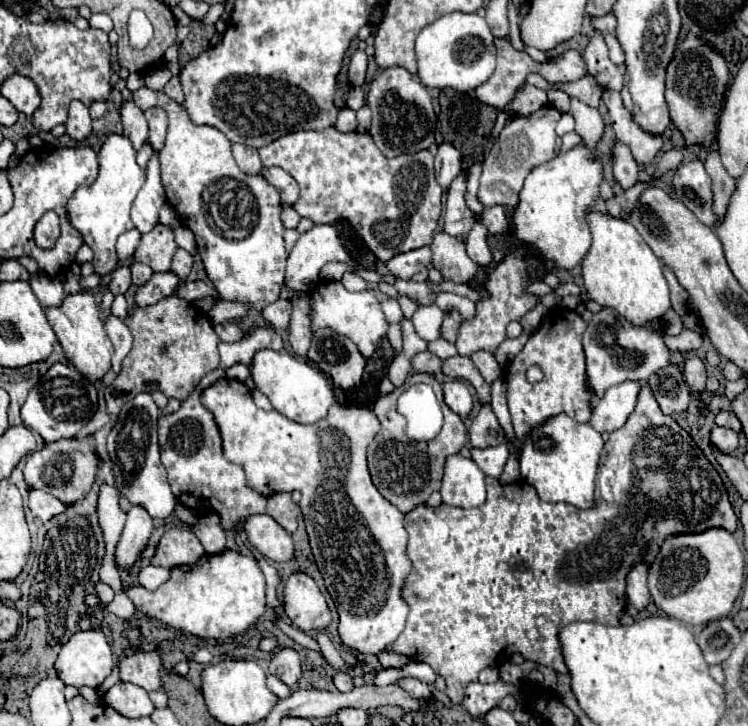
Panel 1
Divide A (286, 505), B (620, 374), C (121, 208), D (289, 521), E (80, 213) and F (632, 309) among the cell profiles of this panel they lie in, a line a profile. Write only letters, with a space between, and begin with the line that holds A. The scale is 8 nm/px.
A D
B
C E
F

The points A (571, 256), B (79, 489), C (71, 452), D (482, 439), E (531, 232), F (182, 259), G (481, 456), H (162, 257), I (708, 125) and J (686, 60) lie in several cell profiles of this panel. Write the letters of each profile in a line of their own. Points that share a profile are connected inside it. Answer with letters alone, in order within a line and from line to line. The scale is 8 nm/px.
A E
B C
D
F
G
H
I J

